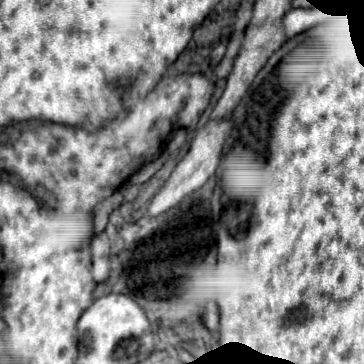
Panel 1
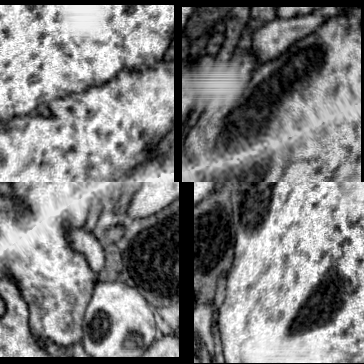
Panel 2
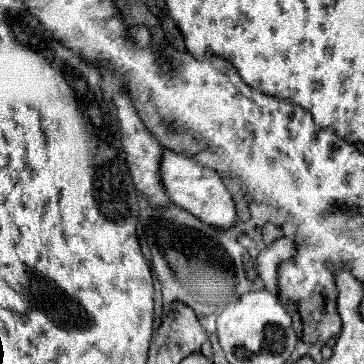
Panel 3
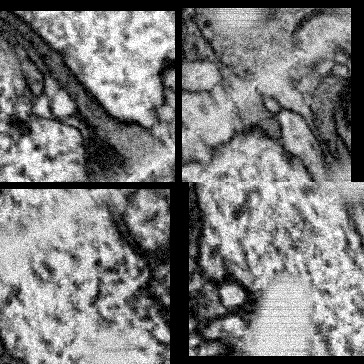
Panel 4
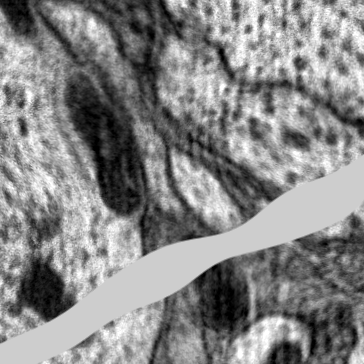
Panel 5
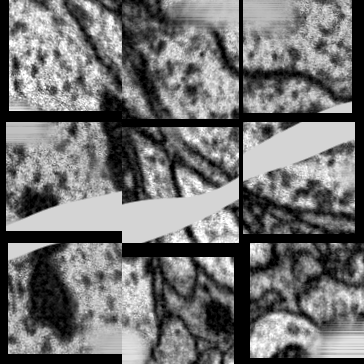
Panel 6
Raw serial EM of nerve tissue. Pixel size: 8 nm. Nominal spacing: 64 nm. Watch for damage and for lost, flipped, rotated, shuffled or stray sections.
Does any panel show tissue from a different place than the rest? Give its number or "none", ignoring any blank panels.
4

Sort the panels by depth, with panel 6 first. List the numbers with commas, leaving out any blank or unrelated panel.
6, 5, 3, 2, 1

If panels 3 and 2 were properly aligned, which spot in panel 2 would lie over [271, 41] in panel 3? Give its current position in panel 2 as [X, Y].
[85, 44]

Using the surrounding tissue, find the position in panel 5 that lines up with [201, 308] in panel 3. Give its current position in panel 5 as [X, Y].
[207, 338]

